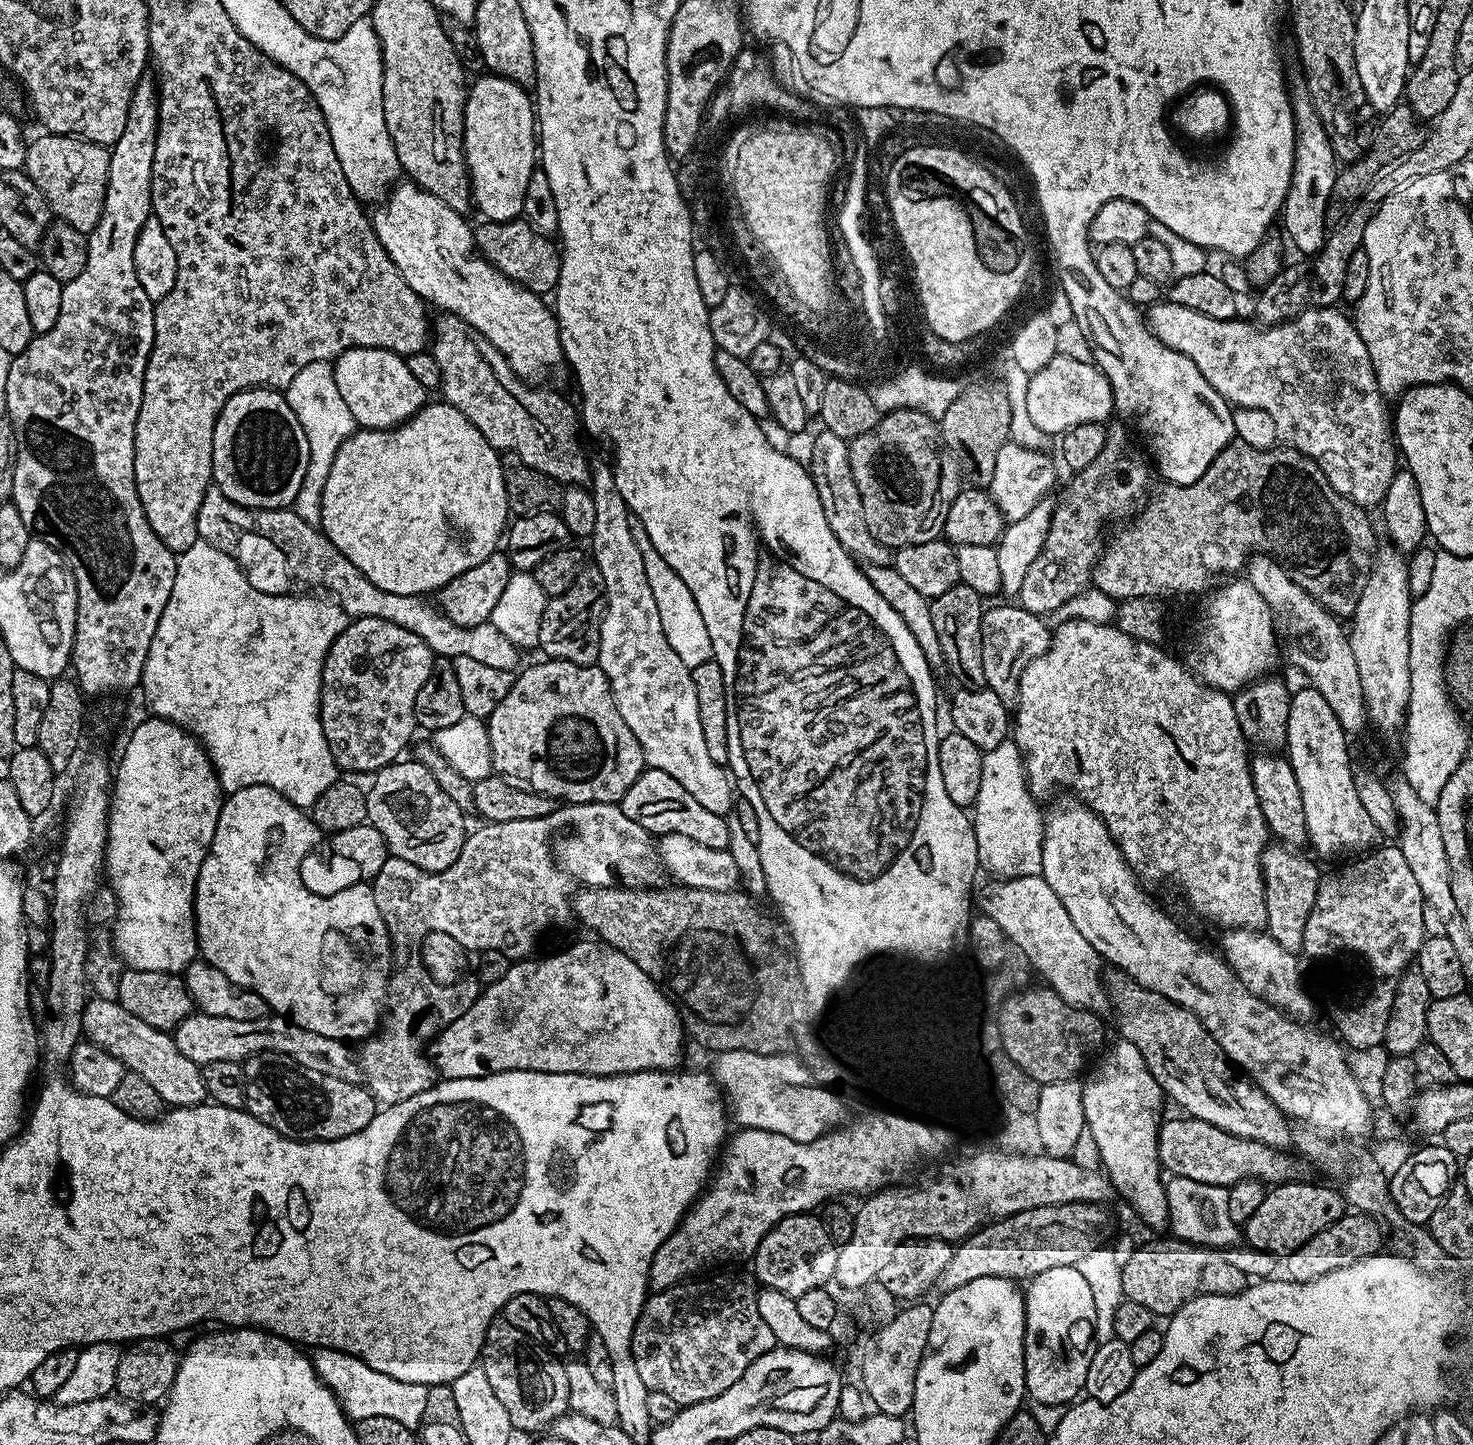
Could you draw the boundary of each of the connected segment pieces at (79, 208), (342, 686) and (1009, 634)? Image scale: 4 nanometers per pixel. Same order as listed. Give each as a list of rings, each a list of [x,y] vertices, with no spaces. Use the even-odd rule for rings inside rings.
[[[40,134],[36,141],[27,145],[28,153],[24,159],[23,171],[42,190],[48,207],[52,209],[53,217],[57,220],[65,220],[74,230],[82,233],[90,233],[102,214],[102,202],[106,198],[106,182],[108,181],[108,154],[109,149],[103,144],[92,144],[88,140],[82,140],[79,136],[54,136]]]
[[[354,618],[331,644],[320,672],[320,722],[332,757],[341,770],[380,771],[393,763],[417,729],[417,694],[436,661],[436,655],[422,638],[380,618]]]
[[[1004,602],[1008,604],[996,604],[993,608],[990,606],[984,608],[984,613],[982,614],[982,622],[980,623],[980,629],[982,630],[982,670],[984,671],[984,682],[987,688],[994,690],[994,694],[998,694],[998,698],[1002,698],[1002,702],[1006,705],[1015,705],[1016,701],[1020,699],[1020,675],[1026,670],[1026,666],[1030,666],[1030,662],[1034,658],[1038,658],[1043,654],[1045,650],[1050,646],[1052,641],[1052,632],[1050,628],[1044,625],[1045,621],[1041,617],[1030,614],[1024,608],[1020,607],[1019,603],[1016,602]]]

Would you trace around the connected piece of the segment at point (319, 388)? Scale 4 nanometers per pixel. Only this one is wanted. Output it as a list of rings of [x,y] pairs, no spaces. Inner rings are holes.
[[[327,360],[310,362],[310,366],[302,366],[302,370],[298,370],[298,374],[294,374],[294,378],[288,384],[286,395],[290,410],[294,410],[302,430],[306,430],[306,442],[310,446],[310,462],[306,466],[306,478],[302,478],[302,486],[296,495],[294,511],[306,522],[319,525],[320,498],[326,484],[326,474],[330,472],[338,446],[342,446],[345,438],[352,435],[354,421],[342,394],[338,394],[332,364]]]

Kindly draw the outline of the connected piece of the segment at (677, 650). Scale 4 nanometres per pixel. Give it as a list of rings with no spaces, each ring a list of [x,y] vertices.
[[[629,515],[630,534],[634,534],[634,542],[638,542],[638,550],[642,550],[642,562],[646,566],[646,582],[650,582],[650,590],[654,590],[654,603],[658,606],[658,618],[662,618],[662,630],[666,634],[666,642],[670,642],[670,650],[682,658],[687,668],[694,669],[702,666],[702,662],[713,659],[710,634],[706,631],[706,622],[702,622],[702,614],[698,611],[698,602],[694,602],[694,594],[670,570],[670,566],[664,564],[658,550],[652,548],[648,541],[646,530],[642,522],[634,515]]]

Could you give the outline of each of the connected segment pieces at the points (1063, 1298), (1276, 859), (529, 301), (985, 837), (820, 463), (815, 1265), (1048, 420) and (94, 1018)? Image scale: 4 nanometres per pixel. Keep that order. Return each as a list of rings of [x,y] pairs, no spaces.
[[[1076,1267],[1045,1270],[1027,1281],[1024,1294],[1024,1387],[1033,1400],[1068,1406],[1084,1392],[1086,1370],[1094,1351],[1094,1297]]]
[[[1279,842],[1269,843],[1260,856],[1260,873],[1264,876],[1264,897],[1266,898],[1266,931],[1282,946],[1282,950],[1300,954],[1304,950],[1306,922],[1310,910],[1314,910],[1314,898],[1318,898],[1318,886],[1322,879],[1321,869],[1316,869],[1312,860],[1304,857],[1303,851]]]
[[[411,182],[397,183],[387,196],[388,205],[378,209],[376,213],[371,213],[372,228],[382,242],[386,254],[390,254],[394,266],[398,266],[402,278],[406,278],[414,294],[418,294],[433,309],[440,308],[436,310],[462,318],[470,326],[474,326],[474,330],[478,330],[487,340],[494,342],[494,346],[504,355],[514,374],[525,382],[539,381],[536,380],[539,376],[544,376],[551,368],[565,363],[555,311],[549,305],[547,308],[537,293],[514,283],[483,256],[474,254],[474,232],[470,224],[468,228],[461,213],[442,202],[442,198],[438,198],[433,192],[428,192]]]
[[[1013,739],[984,753],[981,789],[972,807],[975,842],[980,868],[997,879],[1032,877],[1042,874],[1044,816],[1027,786],[1024,759]]]
[[[820,430],[812,440],[810,471],[814,486],[818,490],[818,498],[822,502],[822,514],[826,514],[826,522],[834,538],[838,538],[841,546],[857,561],[891,565],[894,560],[893,549],[879,544],[874,534],[870,534],[870,526],[866,526],[866,514],[862,514],[862,498],[850,470],[848,445],[849,441],[838,438],[838,434],[827,430]]]
[[[816,1214],[787,1216],[779,1220],[762,1238],[750,1264],[763,1287],[780,1290],[787,1296],[798,1297],[806,1290],[827,1285],[834,1277],[838,1246],[824,1228],[823,1219]]]
[[[1059,354],[1050,358],[1042,370],[1029,375],[1024,405],[1026,414],[1030,414],[1030,422],[1045,434],[1063,434],[1074,426],[1082,426],[1082,422],[1104,422],[1114,412],[1112,387],[1095,363],[1074,362],[1074,358]]]
[[[89,999],[84,1011],[84,1036],[91,1043],[118,1058],[129,1071],[145,1078],[165,1105],[192,1108],[207,1101],[201,1065],[182,1054],[175,1037],[169,1031],[150,1026],[148,1022],[122,1007],[117,999]]]

